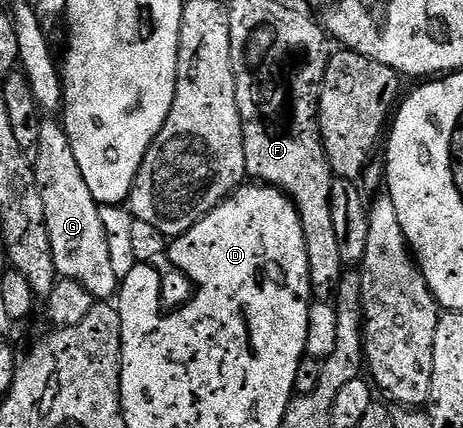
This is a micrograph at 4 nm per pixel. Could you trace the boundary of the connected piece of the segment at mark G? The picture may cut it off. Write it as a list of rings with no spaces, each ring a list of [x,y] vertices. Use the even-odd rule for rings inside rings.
[[[40,120],[33,168],[42,206],[45,207],[46,230],[49,231],[56,274],[81,282],[96,300],[110,300],[118,292],[119,279],[109,263],[108,240],[101,224],[99,205],[82,178],[77,155],[73,155],[67,132],[58,120]]]

